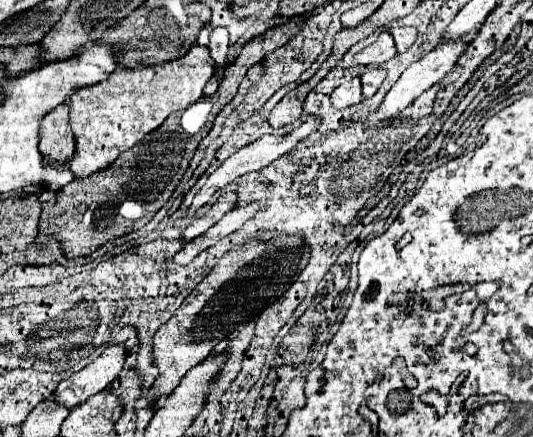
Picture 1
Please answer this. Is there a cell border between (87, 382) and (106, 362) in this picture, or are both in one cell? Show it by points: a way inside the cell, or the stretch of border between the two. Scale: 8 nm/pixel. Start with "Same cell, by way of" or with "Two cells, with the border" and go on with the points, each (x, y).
Same cell, by way of (99, 374)

